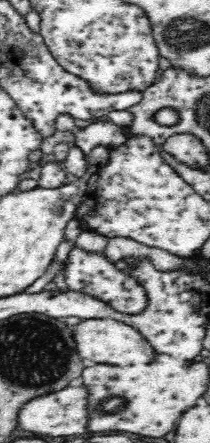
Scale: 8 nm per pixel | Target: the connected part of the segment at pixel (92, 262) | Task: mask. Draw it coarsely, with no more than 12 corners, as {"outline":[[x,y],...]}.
{"outline":[[69,251],[67,289],[93,295],[120,313],[146,309],[136,278],[101,253]]}

